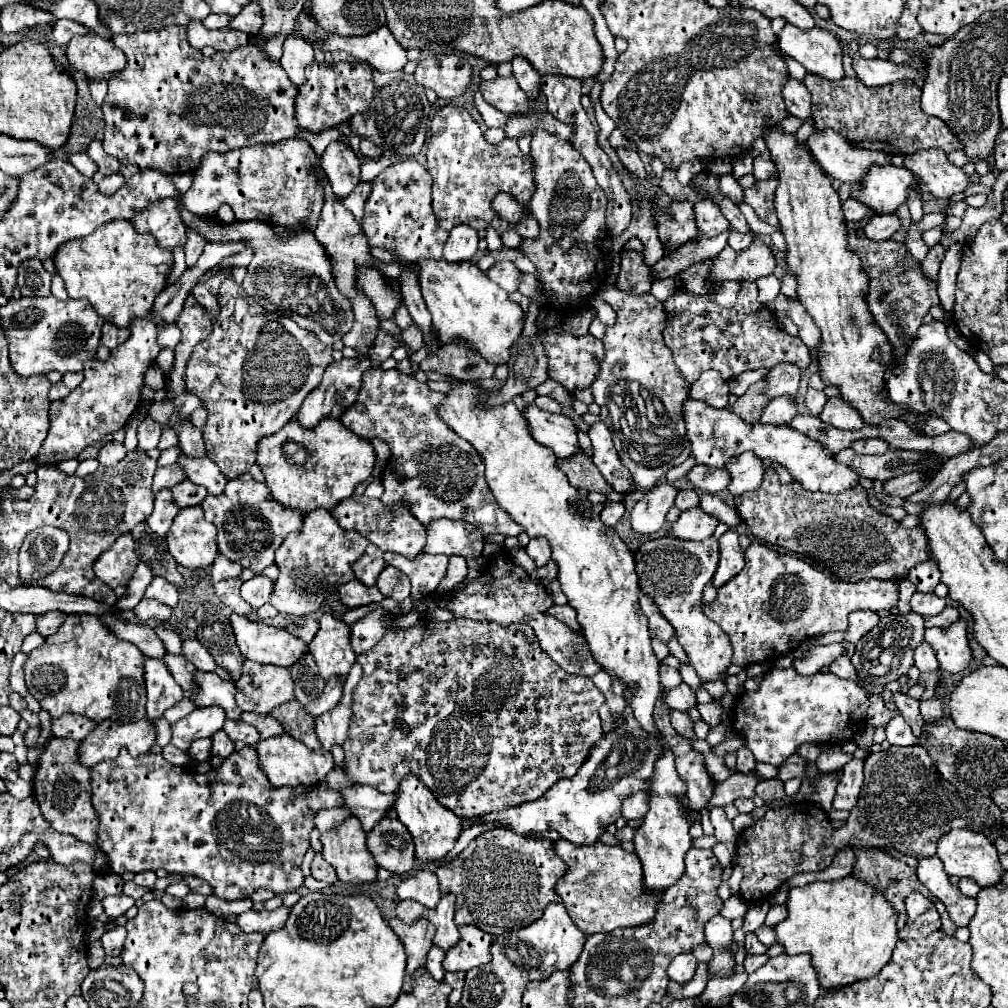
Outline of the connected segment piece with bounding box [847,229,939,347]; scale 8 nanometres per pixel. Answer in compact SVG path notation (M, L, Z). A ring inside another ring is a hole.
M863 229L847 235L849 249L859 255L863 271L869 275L869 289L867 289L867 305L869 311L875 315L875 323L881 327L881 331L889 337L889 341L897 347L901 343L899 333L905 331L909 335L917 335L917 329L923 323L923 317L927 315L931 303L937 305L937 283L927 281L921 273L921 267L917 265L917 259L897 241L877 241L869 239ZM891 307L895 311L891 311Z

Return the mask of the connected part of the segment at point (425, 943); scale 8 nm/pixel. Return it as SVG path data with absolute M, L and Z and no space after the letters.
M393 917L393 919L387 919L387 923L391 925L391 929L397 933L397 937L405 945L405 953L407 953L407 975L405 975L403 991L407 991L415 969L423 967L425 961L427 961L427 951L433 945L435 931L433 931L433 925L429 921L425 921L425 919L417 919L417 923L405 925L405 923L401 923L401 919Z

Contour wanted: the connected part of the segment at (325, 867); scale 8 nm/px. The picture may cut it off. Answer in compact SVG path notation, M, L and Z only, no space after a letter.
M315 853L315 859L311 863L311 875L319 881L325 881L325 883L335 883L337 881L337 875L335 875L333 867L329 863L325 863L321 853Z

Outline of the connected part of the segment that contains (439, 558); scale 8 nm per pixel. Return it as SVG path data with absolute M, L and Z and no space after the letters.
M387 551L383 555L387 565L393 565L401 569L411 579L411 599L421 601L429 593L435 591L435 587L441 583L447 571L449 559L445 555L417 555L417 559L405 559L403 555L397 555L393 551Z

